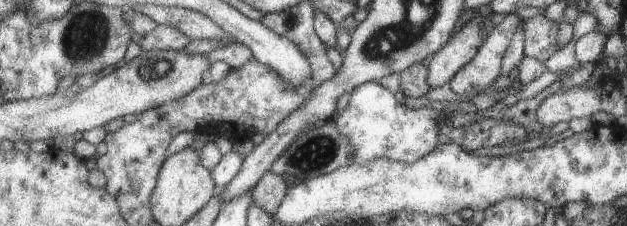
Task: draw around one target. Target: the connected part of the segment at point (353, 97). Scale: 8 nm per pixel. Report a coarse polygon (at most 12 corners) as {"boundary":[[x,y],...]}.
{"boundary":[[377,81],[331,118],[353,162],[411,163],[436,145],[438,112]]}

